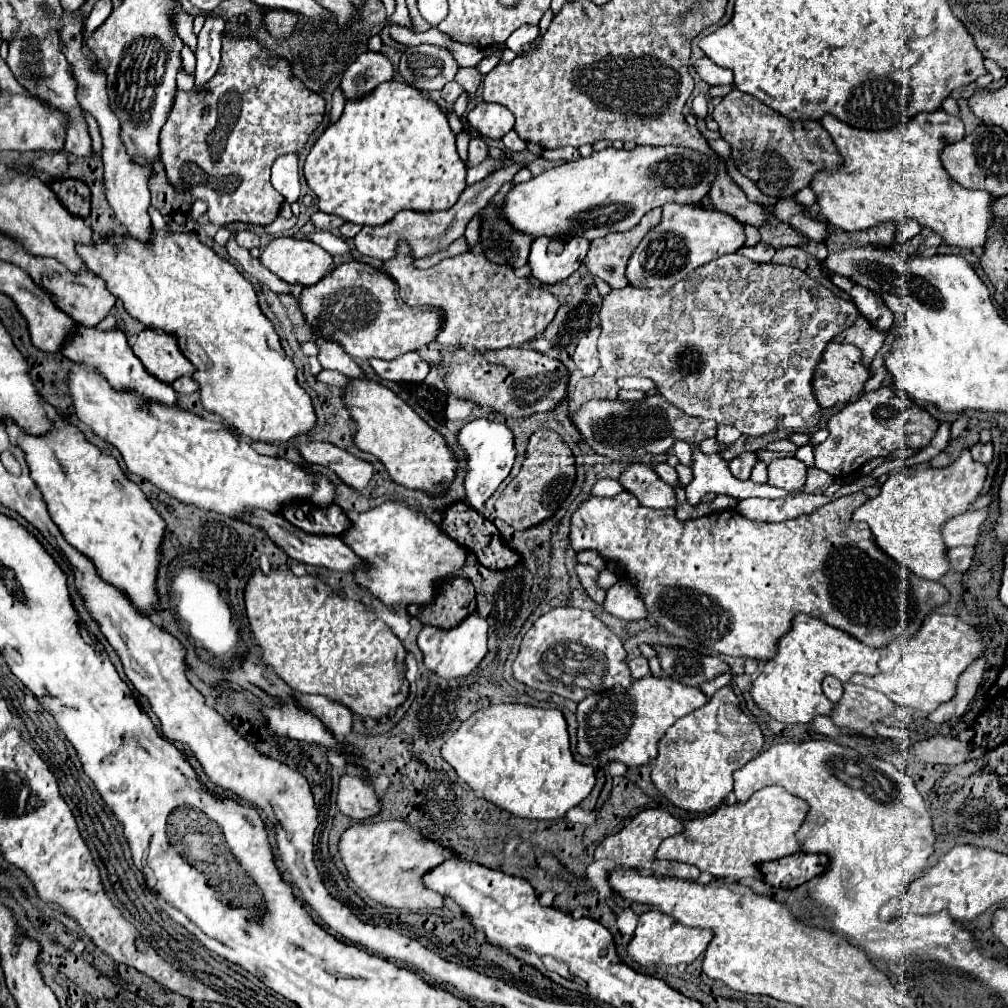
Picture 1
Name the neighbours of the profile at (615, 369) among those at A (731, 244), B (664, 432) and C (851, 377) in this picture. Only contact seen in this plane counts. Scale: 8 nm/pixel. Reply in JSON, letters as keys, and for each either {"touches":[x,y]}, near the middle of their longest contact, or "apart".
{"A":{"touches":[683,278]},"B":{"touches":[684,411]},"C":{"touches":[812,376]}}

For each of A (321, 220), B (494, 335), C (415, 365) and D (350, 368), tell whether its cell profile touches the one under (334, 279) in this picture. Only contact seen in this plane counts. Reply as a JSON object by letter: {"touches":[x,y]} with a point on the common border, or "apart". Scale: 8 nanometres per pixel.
{"A":"apart","B":{"touches":[415,305]},"C":{"touches":[393,358]},"D":{"touches":[339,343]}}

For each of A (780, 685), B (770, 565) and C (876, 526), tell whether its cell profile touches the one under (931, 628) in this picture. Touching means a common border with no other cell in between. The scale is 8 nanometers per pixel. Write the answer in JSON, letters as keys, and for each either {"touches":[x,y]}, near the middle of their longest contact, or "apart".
{"A":{"touches":[869,674]},"B":{"touches":[912,635]},"C":"apart"}

